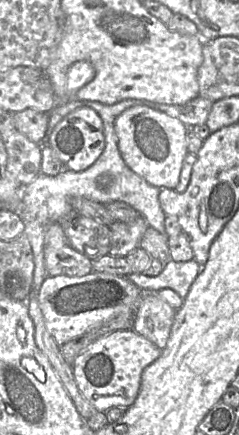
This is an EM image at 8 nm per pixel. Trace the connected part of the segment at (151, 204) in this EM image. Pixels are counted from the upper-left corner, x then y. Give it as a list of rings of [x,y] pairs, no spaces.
[[[197,97],[182,105],[167,105],[139,99],[126,99],[112,105],[88,100],[79,101],[75,99],[58,101],[59,102],[51,112],[49,112],[47,137],[49,137],[55,126],[67,114],[82,106],[86,106],[95,110],[102,119],[105,147],[99,158],[84,171],[73,172],[69,169],[64,169],[56,176],[48,176],[40,172],[31,183],[23,186],[22,212],[18,215],[24,222],[25,228],[23,233],[26,234],[30,242],[34,262],[32,289],[26,301],[28,301],[31,295],[38,294],[43,281],[48,276],[44,262],[45,229],[48,224],[59,222],[73,210],[70,202],[74,197],[83,197],[103,205],[114,201],[124,202],[138,211],[146,220],[149,227],[154,228],[161,234],[165,234],[164,221],[166,215],[159,203],[158,196],[160,189],[151,186],[143,178],[135,174],[124,162],[118,149],[117,136],[114,130],[114,122],[116,118],[130,107],[144,105],[151,109],[161,111],[171,117],[175,117],[188,128],[192,128],[192,126],[206,123],[211,107],[214,103],[202,97]]]

